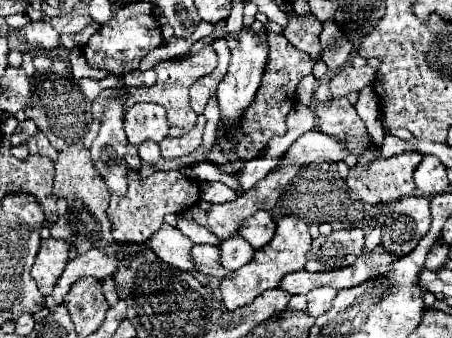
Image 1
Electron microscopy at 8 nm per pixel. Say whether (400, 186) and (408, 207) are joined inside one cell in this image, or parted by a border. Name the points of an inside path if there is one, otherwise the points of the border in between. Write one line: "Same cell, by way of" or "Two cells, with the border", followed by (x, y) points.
Two cells, with the border (394, 203), (399, 199), (412, 195)

